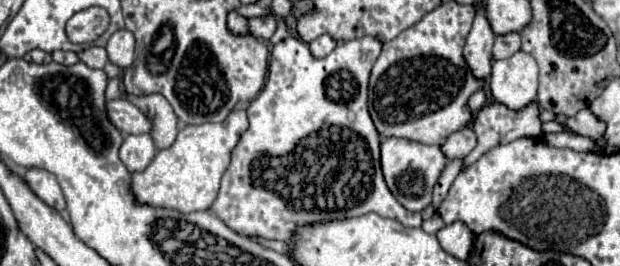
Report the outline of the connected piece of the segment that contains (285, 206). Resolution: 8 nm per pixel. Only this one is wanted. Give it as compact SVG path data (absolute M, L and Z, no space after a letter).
M376 36L338 42L324 58L314 58L308 44L300 38L286 38L272 48L266 86L248 106L250 126L242 134L232 162L222 176L222 186L212 212L242 236L262 236L290 242L294 226L326 222L334 218L352 218L376 212L394 218L404 226L420 228L420 212L406 210L388 190L380 170L380 136L372 124L366 104L368 78L382 40Z

